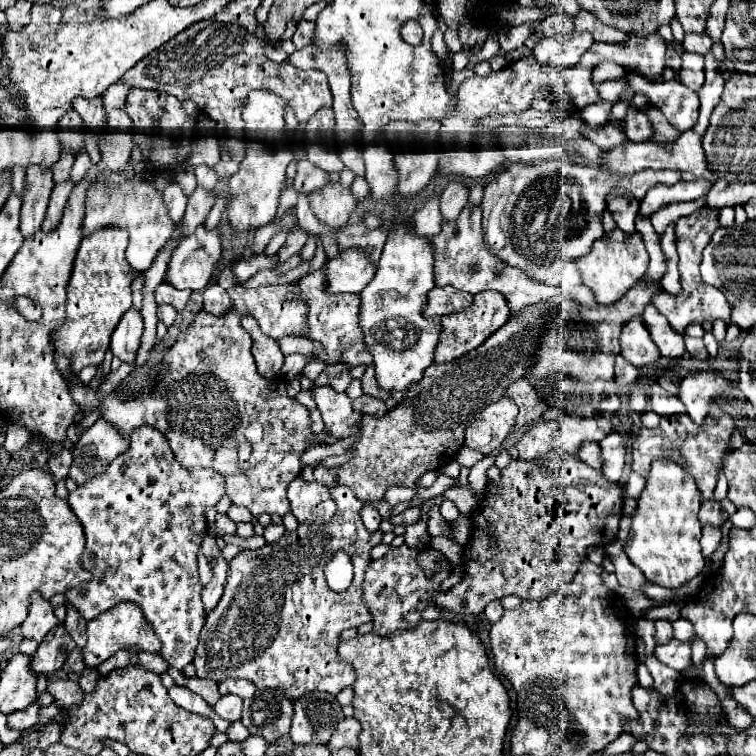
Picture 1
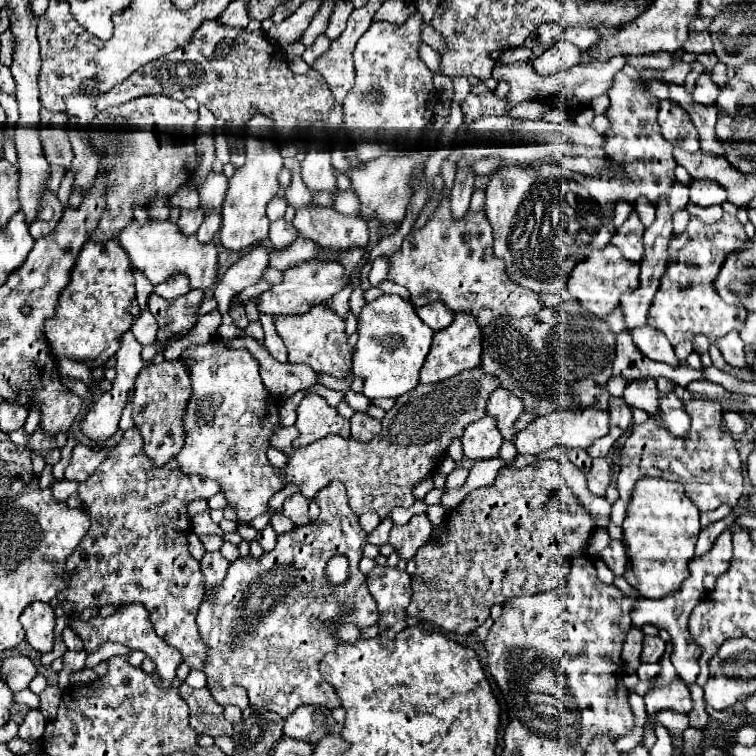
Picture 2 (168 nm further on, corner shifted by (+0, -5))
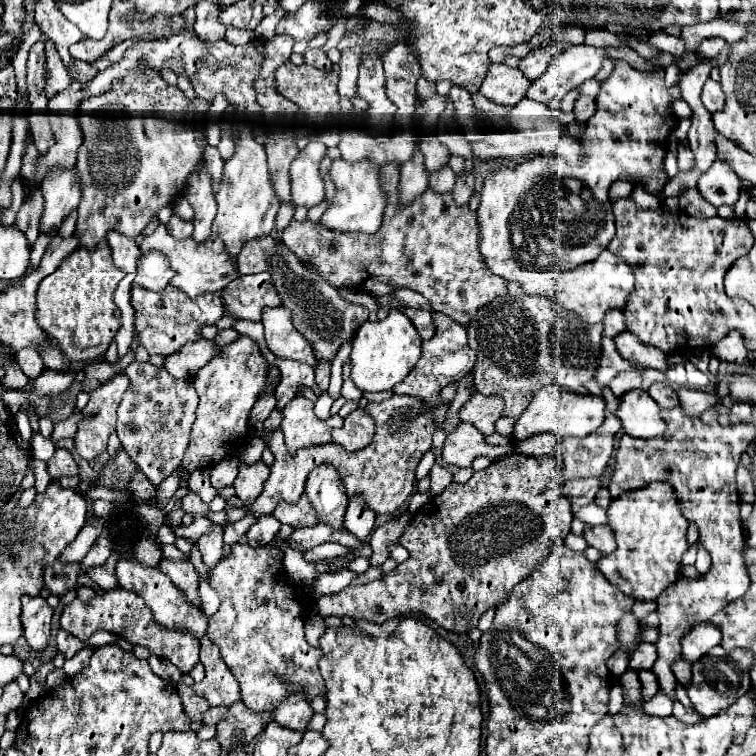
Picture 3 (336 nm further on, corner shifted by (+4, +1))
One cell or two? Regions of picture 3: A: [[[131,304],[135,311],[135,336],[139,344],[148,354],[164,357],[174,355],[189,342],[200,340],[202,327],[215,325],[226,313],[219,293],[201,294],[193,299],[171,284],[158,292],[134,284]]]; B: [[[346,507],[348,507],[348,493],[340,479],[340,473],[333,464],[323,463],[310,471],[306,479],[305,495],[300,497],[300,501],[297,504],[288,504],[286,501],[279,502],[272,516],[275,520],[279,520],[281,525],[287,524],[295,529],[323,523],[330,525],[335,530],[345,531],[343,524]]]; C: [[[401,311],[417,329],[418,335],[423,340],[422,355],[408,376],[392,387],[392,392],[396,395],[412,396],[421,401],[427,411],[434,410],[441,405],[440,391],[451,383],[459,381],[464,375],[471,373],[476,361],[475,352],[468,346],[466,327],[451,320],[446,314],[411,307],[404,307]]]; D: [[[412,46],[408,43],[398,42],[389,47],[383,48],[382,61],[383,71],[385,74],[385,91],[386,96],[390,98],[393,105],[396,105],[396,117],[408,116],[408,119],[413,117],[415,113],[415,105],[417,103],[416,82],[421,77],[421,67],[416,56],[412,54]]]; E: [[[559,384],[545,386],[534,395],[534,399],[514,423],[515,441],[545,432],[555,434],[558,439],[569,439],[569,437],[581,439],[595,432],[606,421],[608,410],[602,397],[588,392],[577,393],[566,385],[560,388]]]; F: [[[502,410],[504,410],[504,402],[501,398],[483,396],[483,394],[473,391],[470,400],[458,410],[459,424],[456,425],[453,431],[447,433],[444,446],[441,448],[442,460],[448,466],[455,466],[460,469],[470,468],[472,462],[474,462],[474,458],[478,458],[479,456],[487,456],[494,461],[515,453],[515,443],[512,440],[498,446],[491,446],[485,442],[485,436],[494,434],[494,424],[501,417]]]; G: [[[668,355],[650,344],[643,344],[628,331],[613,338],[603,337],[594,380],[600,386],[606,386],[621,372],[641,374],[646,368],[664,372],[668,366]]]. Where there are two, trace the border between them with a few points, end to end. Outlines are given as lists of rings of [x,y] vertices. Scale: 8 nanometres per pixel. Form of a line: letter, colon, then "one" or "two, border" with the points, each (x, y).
A: one
B: two, border (305, 494), (313, 508), (319, 522)
C: two, border (433, 312), (432, 321), (435, 328), (431, 336), (423, 342)
D: one
E: one
F: two, border (459, 423), (461, 421), (471, 423), (484, 437)
G: two, border (613, 338), (612, 340), (617, 351), (623, 357), (644, 369)

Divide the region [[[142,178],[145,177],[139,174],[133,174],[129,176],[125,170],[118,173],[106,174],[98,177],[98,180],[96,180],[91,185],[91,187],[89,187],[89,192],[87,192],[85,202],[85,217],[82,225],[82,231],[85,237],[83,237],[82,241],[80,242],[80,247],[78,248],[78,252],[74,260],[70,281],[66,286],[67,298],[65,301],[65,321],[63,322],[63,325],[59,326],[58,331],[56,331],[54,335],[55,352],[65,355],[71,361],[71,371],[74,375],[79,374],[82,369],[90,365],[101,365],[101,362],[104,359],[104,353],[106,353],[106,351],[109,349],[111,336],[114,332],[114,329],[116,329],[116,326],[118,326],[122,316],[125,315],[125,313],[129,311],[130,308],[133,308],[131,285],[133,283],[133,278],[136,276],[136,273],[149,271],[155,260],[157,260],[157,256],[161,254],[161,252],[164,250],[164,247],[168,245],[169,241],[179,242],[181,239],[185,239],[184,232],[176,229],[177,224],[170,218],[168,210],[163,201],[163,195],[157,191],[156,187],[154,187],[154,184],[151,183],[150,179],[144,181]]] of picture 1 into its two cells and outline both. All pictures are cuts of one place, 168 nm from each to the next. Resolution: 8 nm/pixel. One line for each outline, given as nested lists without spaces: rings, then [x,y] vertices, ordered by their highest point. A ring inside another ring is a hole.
[[[125,170],[98,177],[98,180],[89,187],[89,192],[87,192],[85,217],[82,225],[82,231],[85,236],[106,227],[126,229],[129,233],[129,244],[125,251],[126,261],[136,273],[149,271],[155,260],[157,260],[157,256],[161,254],[169,241],[179,242],[181,239],[185,239],[184,232],[176,229],[177,224],[170,218],[163,201],[163,195],[157,191],[150,179],[144,181],[142,178],[145,177],[139,174],[129,176]]]
[[[119,227],[98,229],[83,237],[74,260],[70,281],[66,286],[65,321],[54,335],[55,352],[71,361],[74,375],[82,369],[101,365],[111,336],[120,319],[132,307],[133,278],[136,272],[126,261],[129,233]]]

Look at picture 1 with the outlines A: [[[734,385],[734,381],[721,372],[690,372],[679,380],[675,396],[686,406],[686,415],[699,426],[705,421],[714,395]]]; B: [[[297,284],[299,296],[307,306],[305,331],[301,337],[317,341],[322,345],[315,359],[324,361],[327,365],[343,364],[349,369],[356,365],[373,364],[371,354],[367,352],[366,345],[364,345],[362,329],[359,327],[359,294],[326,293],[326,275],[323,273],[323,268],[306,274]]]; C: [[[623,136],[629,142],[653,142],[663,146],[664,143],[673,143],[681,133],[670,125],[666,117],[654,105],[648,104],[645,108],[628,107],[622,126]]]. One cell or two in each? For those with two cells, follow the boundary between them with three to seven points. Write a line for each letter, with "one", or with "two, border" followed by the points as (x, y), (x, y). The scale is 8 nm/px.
A: one
B: one
C: two, border (645, 108), (644, 111), (652, 123), (652, 140)

